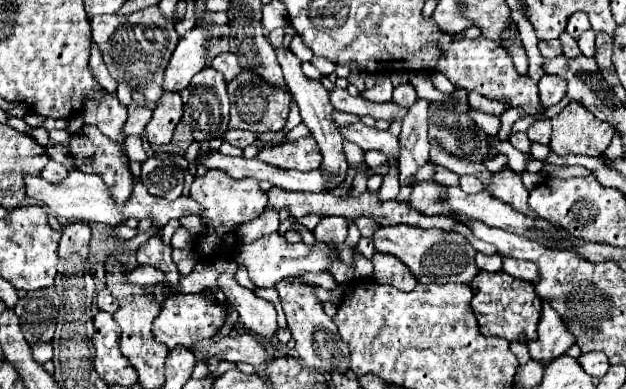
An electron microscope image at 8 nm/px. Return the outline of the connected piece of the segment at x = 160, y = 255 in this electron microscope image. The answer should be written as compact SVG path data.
M158 228L156 234L154 234L150 240L146 240L146 242L136 250L136 260L138 260L140 264L148 264L148 266L154 266L154 268L160 268L160 270L172 274L172 280L168 280L168 282L176 288L180 274L178 274L176 264L172 262L170 252L172 252L172 246L170 246L170 244L164 244L164 240L162 240L162 230Z

